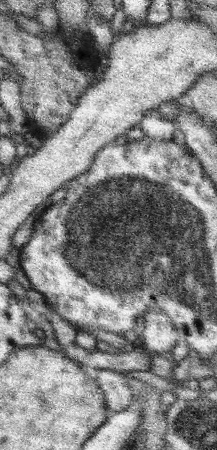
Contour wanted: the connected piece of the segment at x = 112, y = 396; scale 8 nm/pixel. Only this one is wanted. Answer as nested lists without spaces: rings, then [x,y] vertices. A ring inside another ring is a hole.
[[[100,369],[94,379],[103,391],[108,417],[129,407],[133,392],[130,390],[130,386],[126,384],[126,378],[120,372]]]

